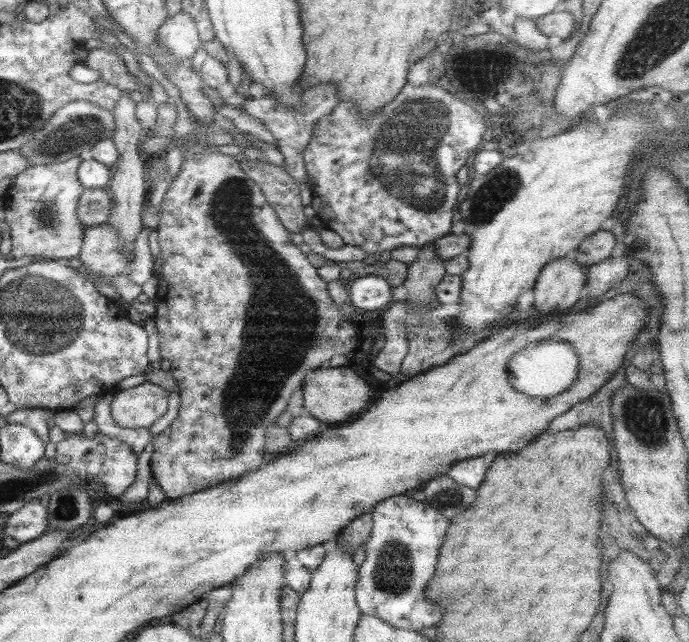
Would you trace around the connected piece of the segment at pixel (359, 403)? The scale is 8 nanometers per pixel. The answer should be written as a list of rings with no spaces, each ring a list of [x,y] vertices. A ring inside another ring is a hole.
[[[346,366],[320,368],[313,378],[304,380],[304,413],[320,422],[344,422],[350,416],[360,414],[372,400],[372,384],[360,378],[352,368]]]

